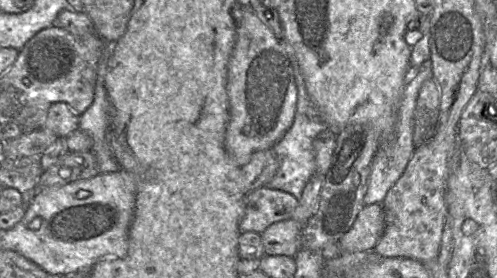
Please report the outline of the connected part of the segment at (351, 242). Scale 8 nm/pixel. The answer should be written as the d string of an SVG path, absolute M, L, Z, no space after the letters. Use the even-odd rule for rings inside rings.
M380 204L365 205L354 224L338 241L342 253L371 251L381 239L385 214Z

